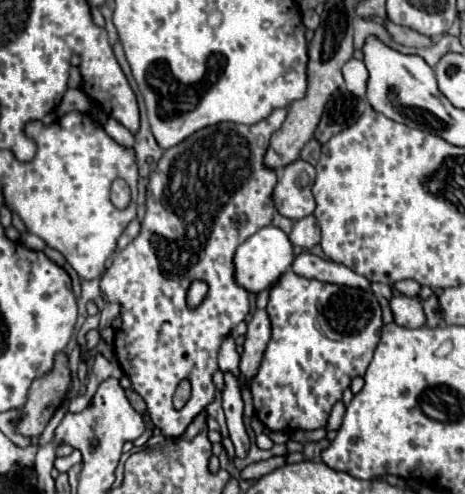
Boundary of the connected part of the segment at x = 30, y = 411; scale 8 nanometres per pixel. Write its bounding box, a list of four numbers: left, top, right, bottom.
[17,353,71,437]

